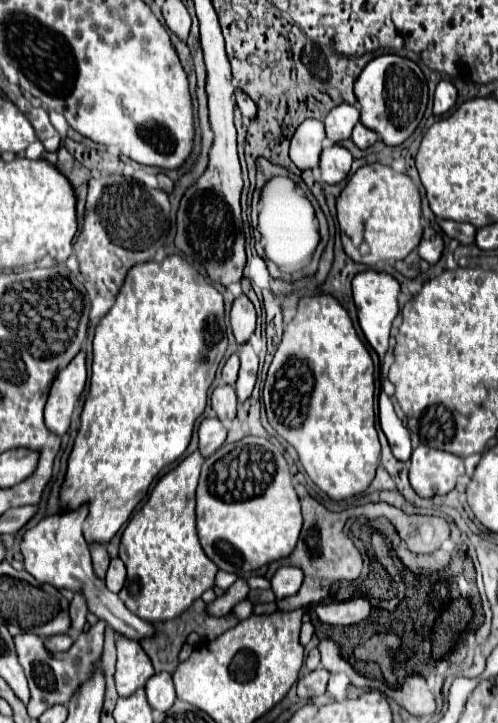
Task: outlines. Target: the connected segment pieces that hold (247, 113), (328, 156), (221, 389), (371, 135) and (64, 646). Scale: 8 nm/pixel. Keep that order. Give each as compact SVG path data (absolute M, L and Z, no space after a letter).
M235 93L235 103L241 109L241 115L245 121L253 121L257 117L257 105L243 93Z
M343 145L325 147L321 153L321 163L319 163L321 181L329 185L343 181L351 171L351 163L353 163L353 155Z
M219 385L215 387L213 395L211 395L211 407L217 413L217 417L225 423L233 421L237 415L237 393L233 385Z
M357 123L355 129L353 129L353 135L351 135L353 143L359 147L359 149L367 149L369 145L373 145L377 141L377 133L367 129L363 123Z
M67 633L65 635L53 635L53 637L49 637L49 639L45 639L45 647L47 647L47 651L69 651L69 647L73 645L75 641L73 641L73 637L69 637Z

